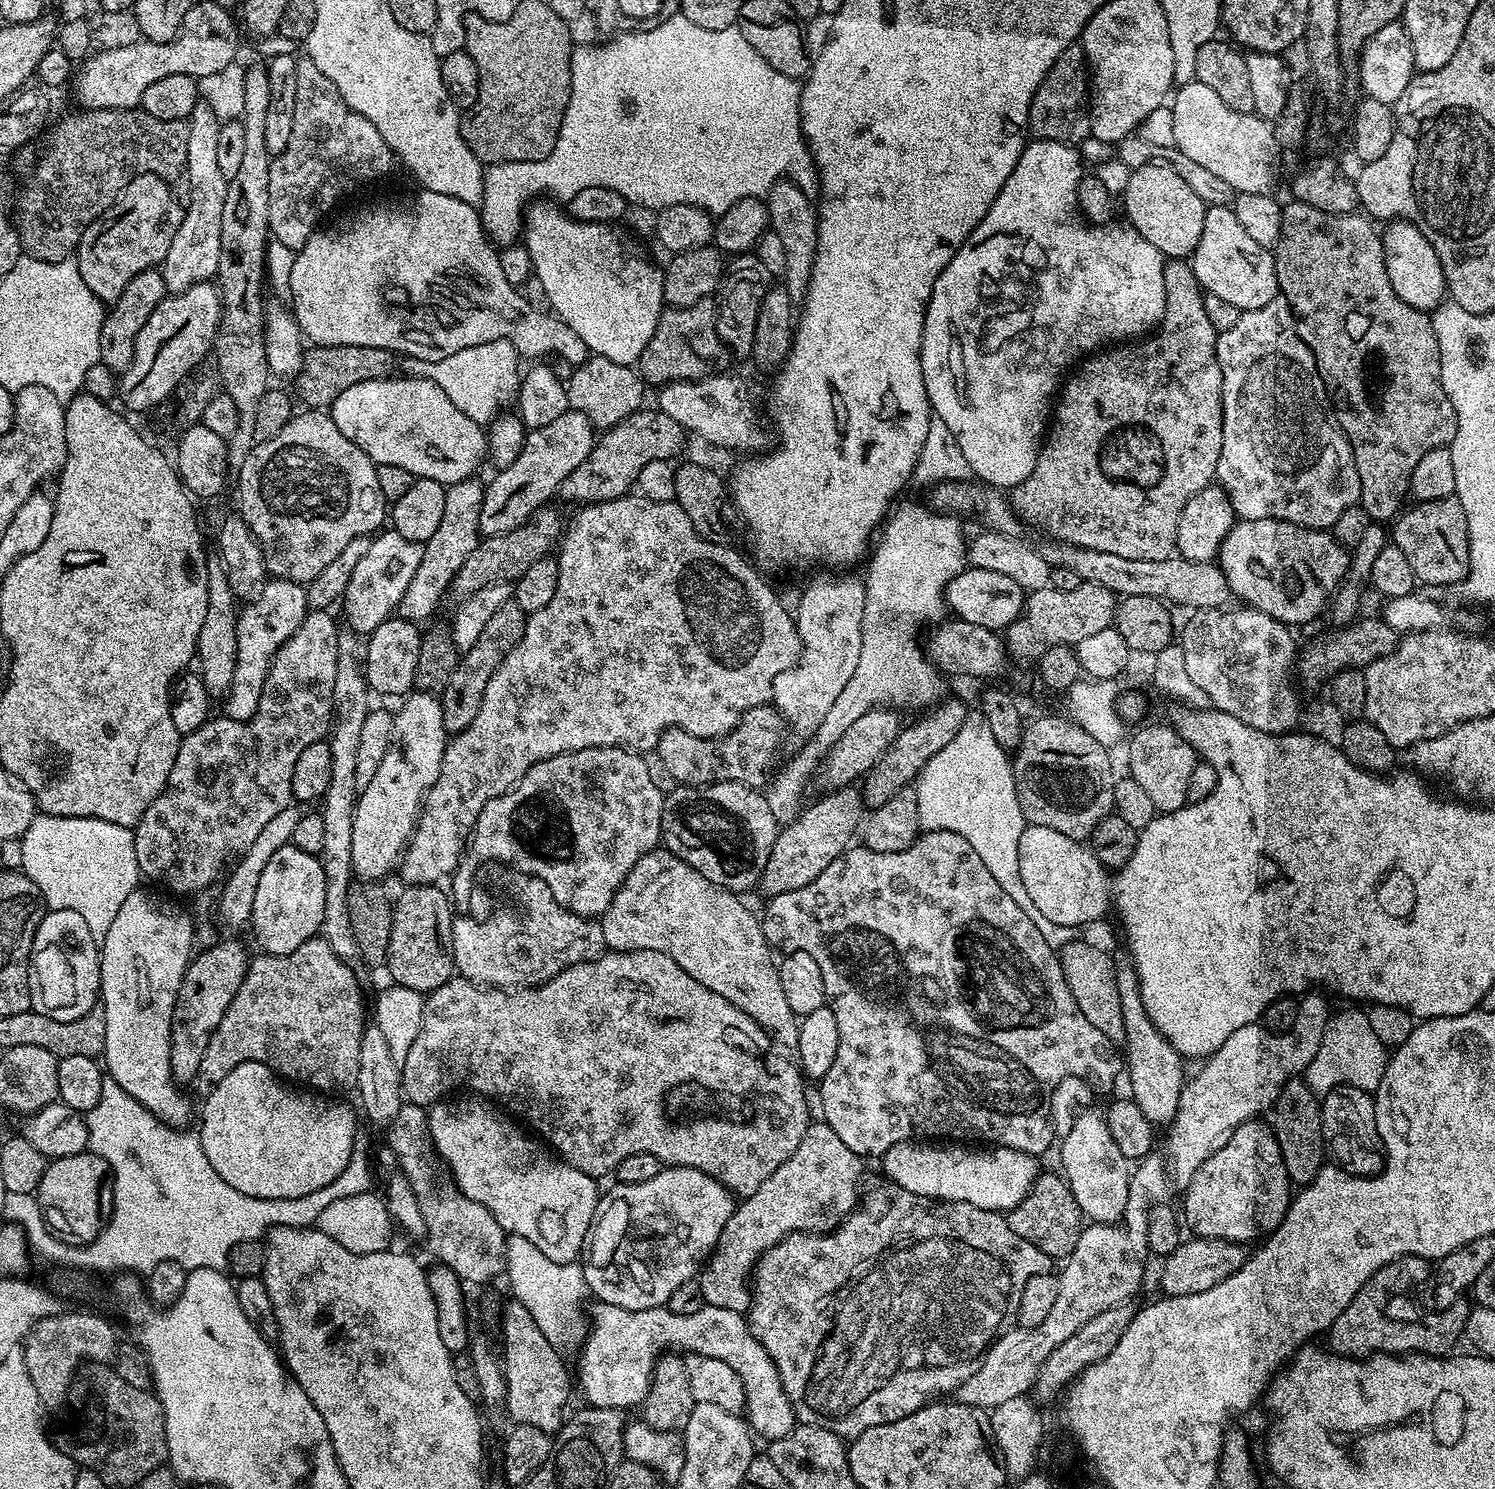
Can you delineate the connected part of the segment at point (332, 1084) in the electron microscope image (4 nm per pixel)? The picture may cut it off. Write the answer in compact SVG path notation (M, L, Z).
M327 938L302 942L302 946L290 954L253 955L248 962L246 978L242 978L242 986L238 986L234 1002L230 1002L230 1010L222 1014L222 1022L218 1022L218 1030L214 1030L210 1046L206 1046L206 1054L202 1054L202 1066L198 1066L194 1081L200 1096L208 1097L230 1070L247 1060L264 1063L285 1081L320 1094L344 1094L340 1092L347 1088L355 1089L366 1021L364 996L360 993L360 984L352 973L352 967L349 961L334 954Z

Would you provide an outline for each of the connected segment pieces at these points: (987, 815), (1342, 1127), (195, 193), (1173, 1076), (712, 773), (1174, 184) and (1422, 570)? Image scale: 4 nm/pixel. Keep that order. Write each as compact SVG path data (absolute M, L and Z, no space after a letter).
M970 714L964 719L958 734L954 734L954 738L926 762L914 787L921 829L962 834L962 838L974 846L974 854L986 862L986 870L994 874L994 882L1018 902L1018 910L1032 912L1034 901L1030 894L1026 894L1018 870L1016 844L1022 838L1026 821L1014 786L1010 752L998 744L984 715Z
M1349 1084L1323 1093L1320 1106L1322 1130L1324 1131L1324 1146L1329 1157L1334 1159L1335 1167L1343 1168L1350 1176L1375 1176L1384 1166L1384 1150L1380 1143L1378 1126L1376 1125L1376 1102L1371 1092L1363 1092Z
M205 102L194 106L187 119L190 126L190 146L186 154L190 194L184 208L182 226L166 250L166 258L158 271L166 282L169 293L190 290L195 284L209 283L218 270L218 254L222 254L222 205L226 203L228 179L218 167L218 130L222 121Z
M1121 954L1115 957L1115 961L1118 994L1122 1002L1122 1026L1124 1027L1122 1060L1126 1065L1126 1076L1128 1072L1128 1084L1132 1087L1130 1098L1138 1106L1138 1110L1146 1114L1146 1118L1152 1125L1168 1126L1178 1110L1178 1098L1186 1083L1185 1061L1176 1053L1174 1046L1170 1046L1170 1042L1158 1030L1158 1026L1150 1022L1150 1014L1146 1014L1146 1006L1142 1002L1140 979L1131 959Z
M766 703L751 708L740 719L738 726L734 726L734 730L730 730L725 736L702 738L681 728L667 728L665 732L660 733L660 740L656 743L654 752L655 755L660 755L660 764L664 767L665 774L670 779L676 780L672 782L680 786L704 788L707 784L717 784L718 782L738 782L749 786L762 786L760 784L768 778L767 769L776 758L784 732L786 734L784 717L771 703Z
M1144 165L1140 169L1134 169L1127 173L1128 181L1124 184L1124 212L1127 223L1150 246L1154 246L1166 258L1188 258L1191 257L1192 251L1198 246L1198 238L1202 238L1202 222L1204 221L1204 204L1202 198L1190 190L1185 181L1178 178L1168 166Z
M1455 498L1435 500L1425 504L1417 503L1416 508L1404 512L1390 528L1391 543L1406 554L1410 567L1414 569L1417 581L1424 584L1459 585L1468 576L1470 566L1470 546L1466 514Z

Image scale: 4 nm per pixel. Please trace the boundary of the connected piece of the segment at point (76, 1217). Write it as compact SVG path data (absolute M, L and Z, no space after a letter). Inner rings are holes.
M91 1150L73 1156L57 1156L49 1163L46 1174L42 1174L42 1182L34 1195L40 1203L41 1217L53 1236L73 1246L91 1244L106 1223L106 1202L112 1199L112 1168Z

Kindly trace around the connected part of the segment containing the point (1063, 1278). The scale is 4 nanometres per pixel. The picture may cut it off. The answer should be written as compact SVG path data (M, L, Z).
M1149 1154L1135 1165L1128 1182L1128 1205L1119 1224L1093 1224L1089 1223L1078 1238L1078 1246L1074 1246L1071 1256L1063 1261L1064 1269L1058 1272L1058 1299L1050 1314L1038 1326L1033 1328L1013 1327L1013 1332L1005 1331L999 1338L993 1340L991 1348L984 1353L978 1370L966 1378L966 1382L957 1388L954 1396L961 1404L969 1404L975 1408L991 1410L1002 1406L1002 1402L1010 1402L1010 1398L1025 1395L1036 1383L1036 1376L1040 1373L1042 1362L1050 1356L1052 1351L1066 1338L1070 1338L1090 1318L1102 1314L1102 1310L1110 1310L1110 1306L1123 1304L1133 1299L1132 1295L1140 1288L1144 1280L1144 1259L1150 1256L1147 1244L1148 1211L1165 1199L1168 1192L1168 1168L1164 1160L1157 1154Z

